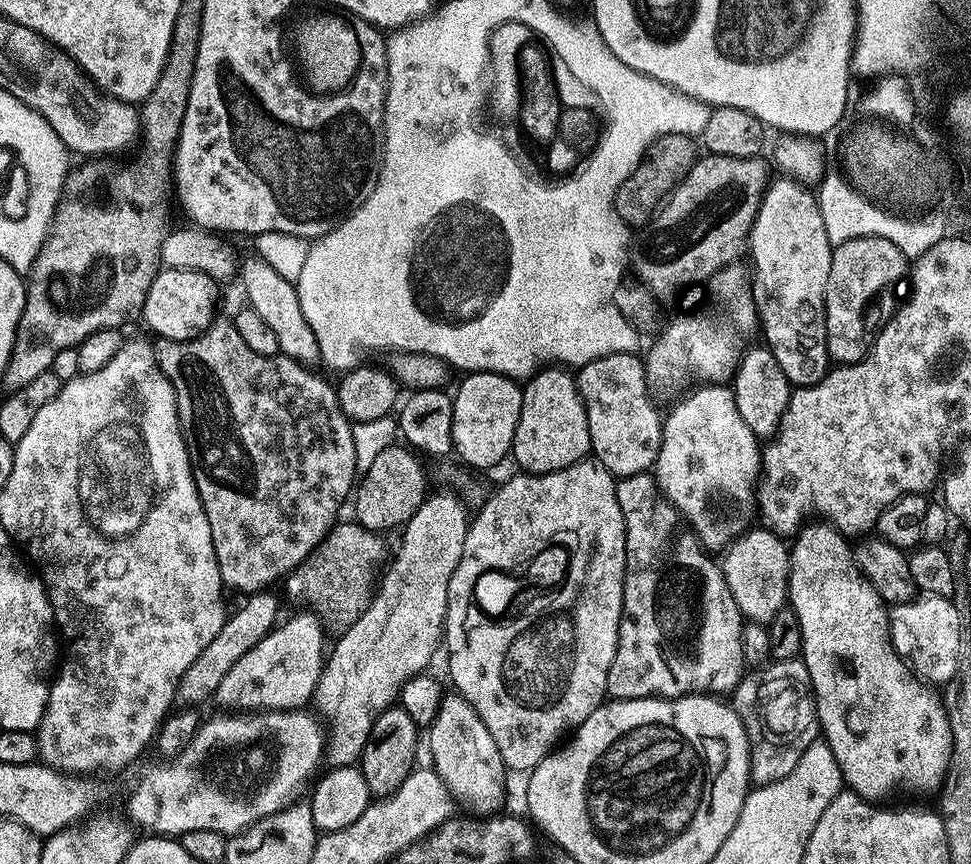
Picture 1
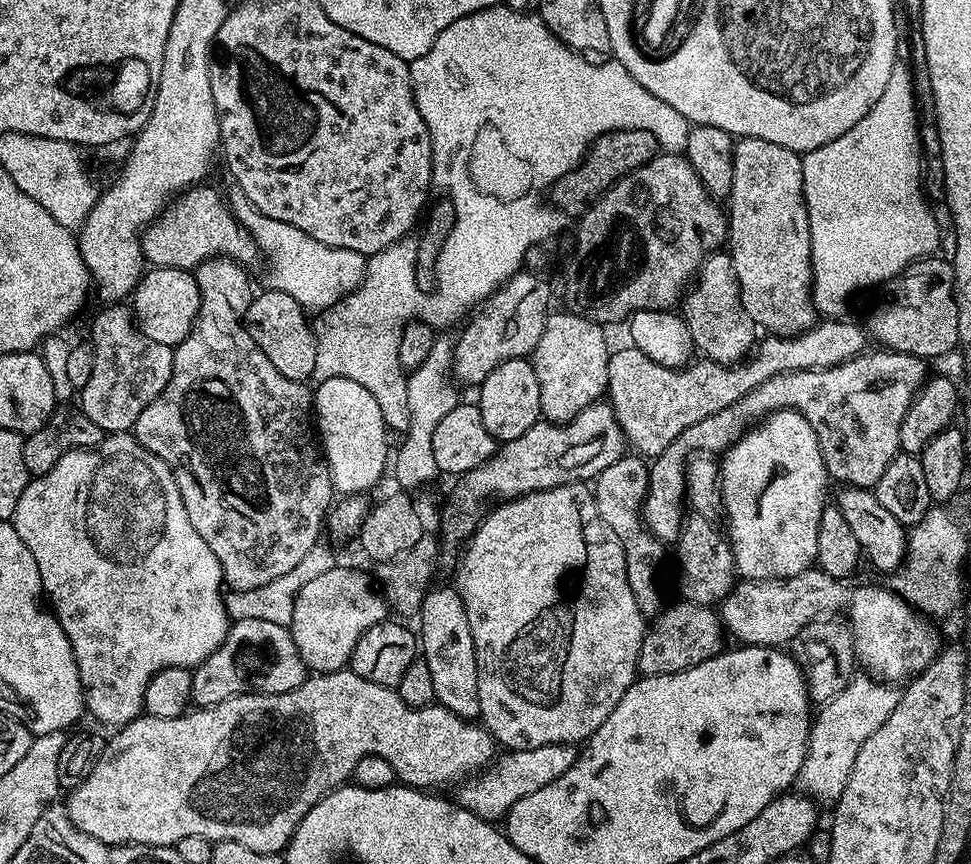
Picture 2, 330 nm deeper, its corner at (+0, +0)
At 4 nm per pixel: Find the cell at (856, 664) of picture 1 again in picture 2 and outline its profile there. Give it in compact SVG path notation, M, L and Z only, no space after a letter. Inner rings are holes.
M783 408L780 412L770 412L763 420L748 429L740 439L732 443L723 453L718 464L718 487L720 489L720 503L723 515L728 515L728 528L726 527L726 539L732 545L732 557L736 563L736 571L746 580L789 580L806 571L816 564L818 554L818 522L822 522L822 510L828 496L828 484L830 477L824 465L824 455L818 442L818 434L814 434L814 426L802 418L792 408Z

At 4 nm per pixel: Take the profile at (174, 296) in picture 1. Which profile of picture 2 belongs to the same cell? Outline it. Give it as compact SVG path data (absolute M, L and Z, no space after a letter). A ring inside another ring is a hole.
M149 267L130 293L130 307L136 327L146 338L175 349L190 334L200 309L200 291L195 275L186 268Z

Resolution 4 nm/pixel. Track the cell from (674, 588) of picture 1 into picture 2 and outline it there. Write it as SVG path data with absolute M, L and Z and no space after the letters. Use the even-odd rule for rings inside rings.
M625 454L618 462L614 462L614 466L606 466L606 470L602 470L596 476L594 495L595 511L600 512L601 518L604 519L601 520L603 527L615 536L626 554L626 574L630 578L630 590L634 590L634 598L645 617L652 618L662 608L656 571L664 560L666 548L662 541L644 525L642 509L644 496L648 493L648 469L649 465L639 455Z

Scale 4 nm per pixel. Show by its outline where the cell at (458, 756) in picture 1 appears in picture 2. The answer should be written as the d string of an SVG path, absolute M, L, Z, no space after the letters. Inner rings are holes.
M429 587L424 595L422 610L418 617L418 648L426 666L430 666L430 679L434 681L435 703L441 704L446 710L458 714L463 720L475 721L480 714L478 702L478 662L474 650L474 638L470 634L470 622L466 622L466 606L462 606L462 598L455 587Z

